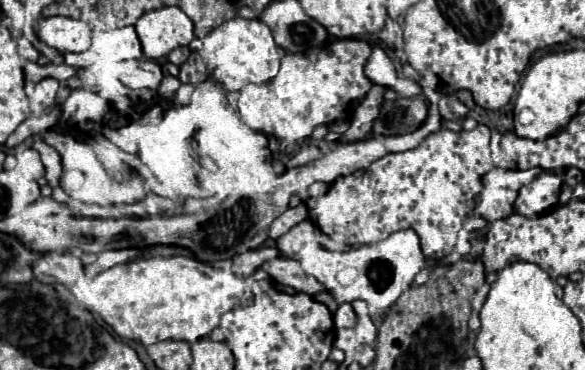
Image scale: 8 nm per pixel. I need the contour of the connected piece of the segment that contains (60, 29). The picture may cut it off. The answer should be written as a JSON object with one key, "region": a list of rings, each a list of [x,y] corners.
{"region":[[[45,16],[35,20],[35,32],[41,42],[59,52],[83,52],[89,48],[89,26],[65,16]]]}

